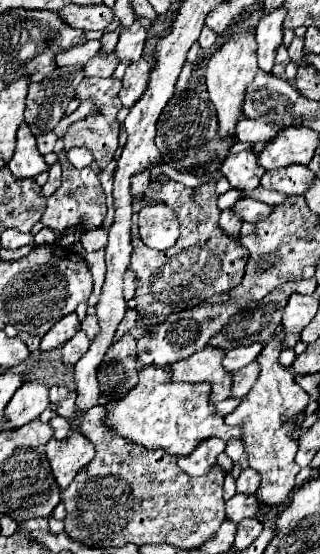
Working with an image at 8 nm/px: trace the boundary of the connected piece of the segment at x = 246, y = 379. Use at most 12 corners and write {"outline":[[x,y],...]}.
{"outline":[[258,363],[232,373],[230,399],[248,393],[258,377]]}

